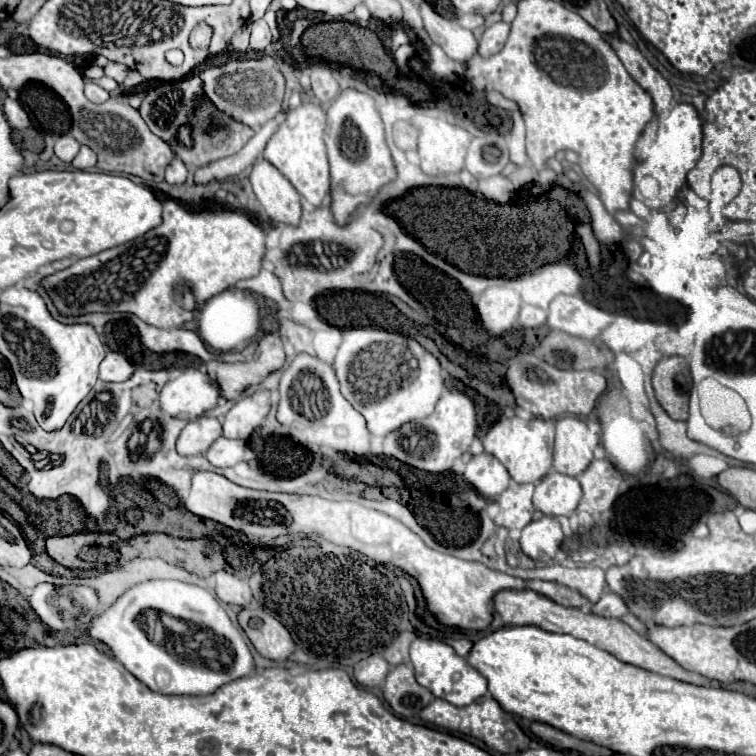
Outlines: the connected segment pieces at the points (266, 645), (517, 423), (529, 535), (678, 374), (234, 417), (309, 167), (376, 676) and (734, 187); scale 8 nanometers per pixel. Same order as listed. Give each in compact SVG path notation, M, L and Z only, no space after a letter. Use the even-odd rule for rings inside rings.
M241 610L239 612L239 624L249 636L255 650L275 662L289 660L289 656L295 652L293 636L289 636L289 630L269 616L263 610Z
M519 416L515 418L503 418L497 424L491 426L491 430L483 438L483 448L487 454L493 454L509 472L509 476L523 484L523 482L537 482L541 476L547 476L553 462L553 422L533 418L523 420Z
M543 516L539 520L529 522L521 534L521 550L541 562L551 562L563 542L563 530L557 518Z
M663 358L653 372L653 388L659 404L673 420L687 420L691 374L685 358Z
M257 390L253 396L241 398L223 418L225 438L249 438L269 412L269 392Z
M313 102L301 104L287 114L263 150L263 158L271 162L283 176L293 182L297 192L311 204L321 206L329 192L329 164L325 152L325 110Z
M369 656L369 660L361 660L361 664L355 664L355 680L365 688L375 688L385 682L385 676L389 674L389 664L381 656Z
M729 166L717 168L713 178L711 178L711 198L709 198L711 208L713 210L723 208L739 194L739 190L741 190L739 172L735 168L729 168Z

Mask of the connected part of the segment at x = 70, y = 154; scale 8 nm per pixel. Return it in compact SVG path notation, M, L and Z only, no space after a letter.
M63 134L63 136L55 142L55 156L57 156L59 160L63 160L63 162L71 162L71 160L77 156L79 146L81 146L81 144L79 144L73 136Z

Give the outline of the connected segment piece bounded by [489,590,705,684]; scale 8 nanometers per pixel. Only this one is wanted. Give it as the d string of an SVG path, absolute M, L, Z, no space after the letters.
M503 590L495 596L495 616L493 616L493 624L489 630L497 630L497 628L507 628L507 626L537 626L543 628L547 632L557 632L557 634L569 634L575 638L581 638L609 654L613 654L615 658L619 658L621 662L639 666L643 670L661 674L661 676L669 676L681 682L693 682L693 684L705 684L705 680L699 674L687 672L685 668L681 668L671 656L665 656L665 652L661 652L661 648L657 648L649 638L637 634L631 626L627 626L625 622L617 620L617 618L603 618L591 612L583 612L577 608L565 608L545 596L539 596L533 590Z

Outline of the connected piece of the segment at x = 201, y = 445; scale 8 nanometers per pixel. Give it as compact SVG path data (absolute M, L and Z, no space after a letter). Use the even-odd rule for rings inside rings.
M201 416L197 420L191 420L183 428L177 440L177 452L181 456L203 456L219 436L221 436L219 420Z

